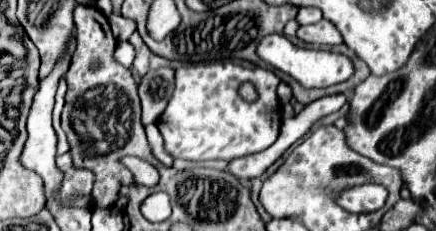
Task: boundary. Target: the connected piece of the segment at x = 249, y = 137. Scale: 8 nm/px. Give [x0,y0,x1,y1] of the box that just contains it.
[157,60,281,161]

